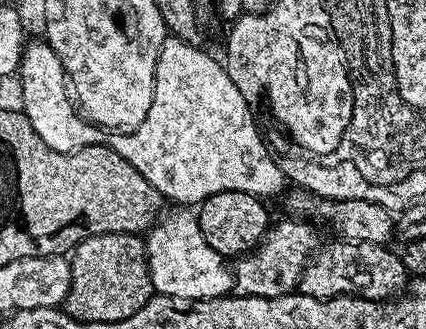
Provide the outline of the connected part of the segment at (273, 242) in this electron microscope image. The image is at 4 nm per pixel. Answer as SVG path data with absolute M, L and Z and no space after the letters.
M285 216L281 223L270 225L261 242L249 253L236 259L232 267L233 290L246 298L278 298L297 290L297 281L305 271L305 265L318 249L318 227L308 220Z

